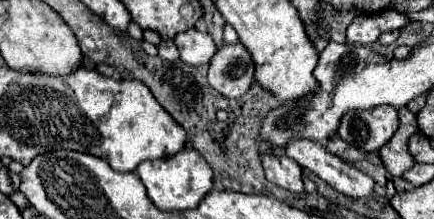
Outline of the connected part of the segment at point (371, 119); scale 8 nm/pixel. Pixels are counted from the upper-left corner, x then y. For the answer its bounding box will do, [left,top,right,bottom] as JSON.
[339,105,397,151]

